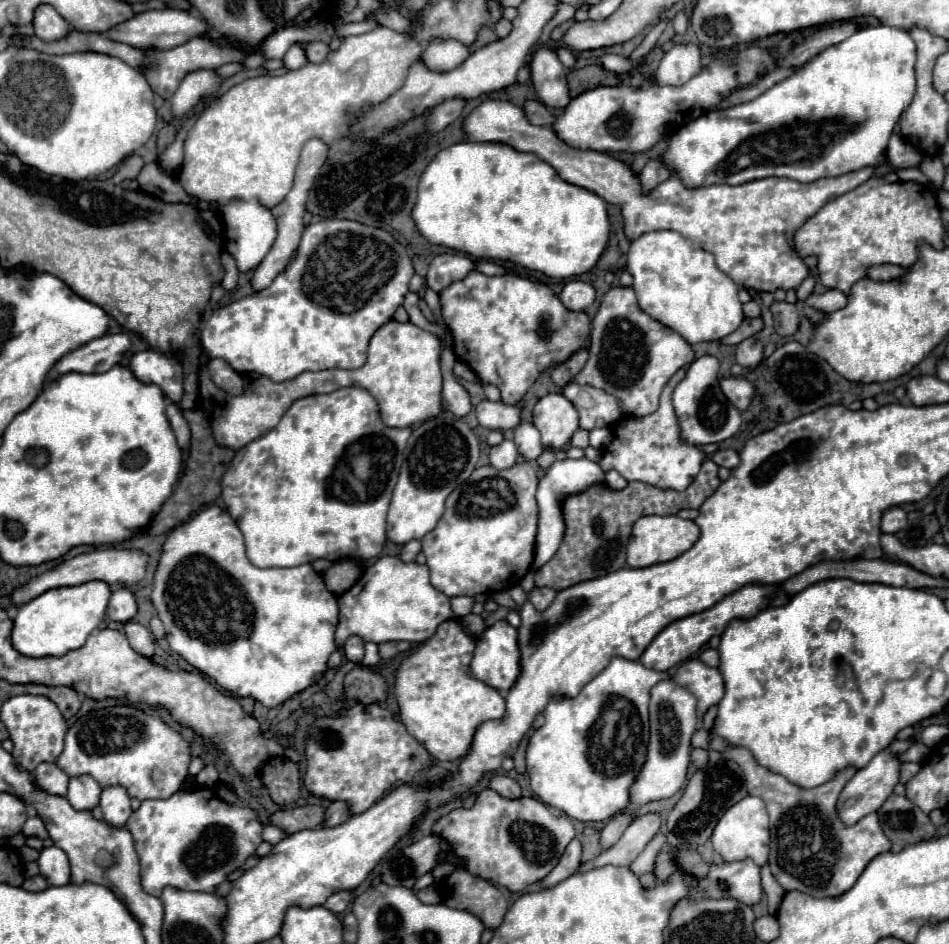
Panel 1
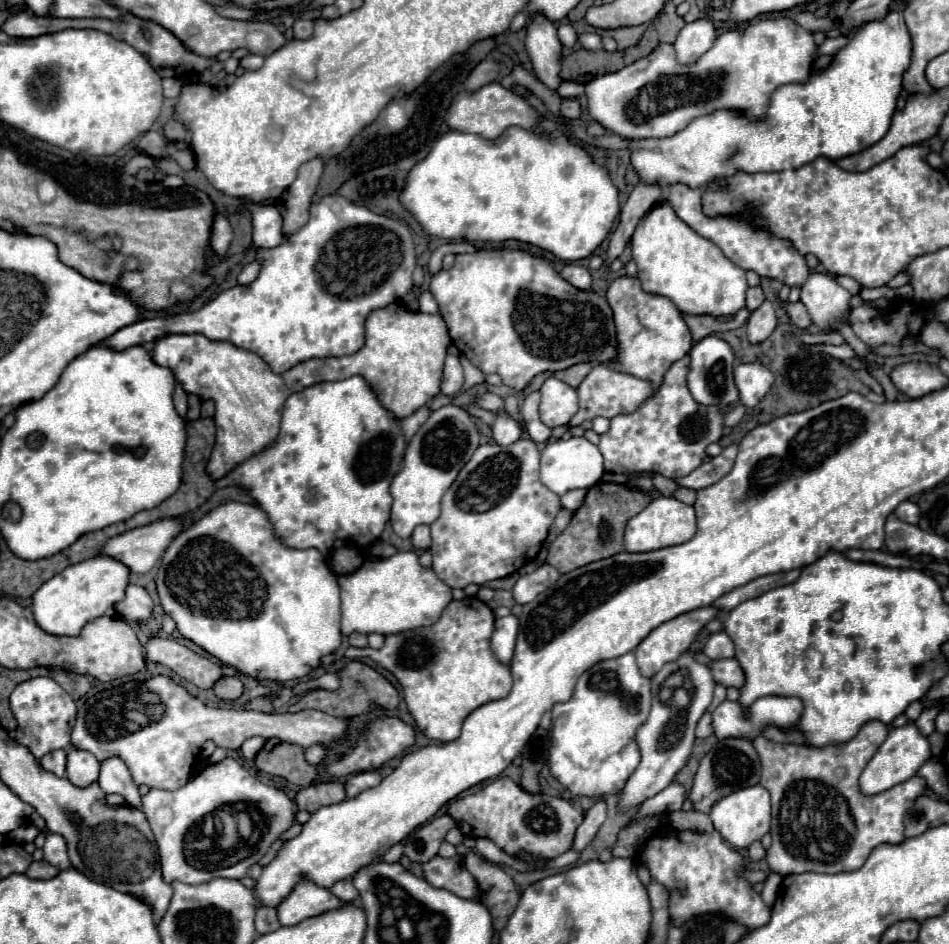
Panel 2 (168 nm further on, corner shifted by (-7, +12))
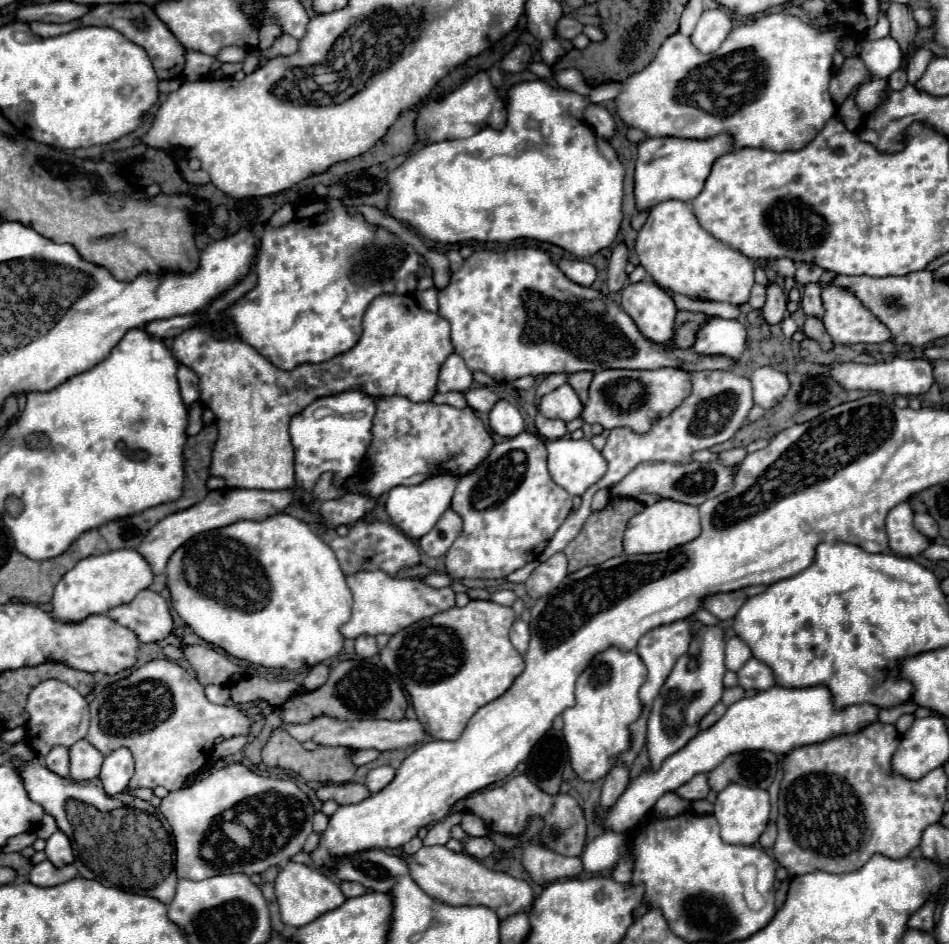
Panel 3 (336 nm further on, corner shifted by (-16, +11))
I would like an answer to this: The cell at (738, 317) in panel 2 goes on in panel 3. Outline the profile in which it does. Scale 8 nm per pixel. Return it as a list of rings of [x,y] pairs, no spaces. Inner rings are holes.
[[[678,311],[676,315],[676,347],[690,349],[696,341],[698,329],[702,329],[704,323],[708,323],[712,317],[706,313],[692,313],[692,311]]]

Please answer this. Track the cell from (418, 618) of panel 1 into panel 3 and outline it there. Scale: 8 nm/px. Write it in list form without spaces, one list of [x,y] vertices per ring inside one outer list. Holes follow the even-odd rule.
[[[358,571],[346,577],[346,583],[354,595],[352,617],[342,625],[340,633],[346,639],[356,639],[360,635],[396,635],[400,629],[410,627],[416,621],[434,617],[436,613],[448,611],[456,605],[456,593],[450,587],[434,589],[422,579],[412,577],[390,577],[384,571]]]

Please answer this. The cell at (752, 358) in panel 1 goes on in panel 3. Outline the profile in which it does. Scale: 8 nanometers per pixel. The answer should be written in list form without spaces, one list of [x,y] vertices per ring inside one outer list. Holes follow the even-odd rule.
[[[768,285],[768,299],[766,305],[762,307],[762,315],[768,325],[778,325],[782,323],[786,313],[786,295],[778,285]]]

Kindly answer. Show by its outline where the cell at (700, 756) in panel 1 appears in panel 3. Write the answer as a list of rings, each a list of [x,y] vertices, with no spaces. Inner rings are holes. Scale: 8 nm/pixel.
[[[718,703],[718,705],[716,705],[716,707],[714,707],[714,709],[712,709],[712,711],[710,711],[702,721],[700,721],[700,729],[702,729],[702,731],[710,729],[710,727],[712,727],[712,725],[714,725],[722,715],[724,715],[724,711],[726,711],[726,707],[724,707],[722,703]]]

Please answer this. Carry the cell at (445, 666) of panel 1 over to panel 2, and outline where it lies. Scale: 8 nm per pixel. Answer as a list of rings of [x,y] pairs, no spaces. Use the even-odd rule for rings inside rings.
[[[475,596],[463,598],[463,600],[453,600],[441,614],[441,618],[427,626],[427,628],[415,628],[399,634],[389,634],[385,638],[385,646],[379,650],[365,648],[361,654],[369,656],[373,662],[389,670],[401,684],[403,688],[403,698],[405,704],[417,724],[417,728],[431,740],[439,742],[451,742],[459,736],[463,720],[479,706],[501,700],[509,694],[513,678],[511,670],[507,664],[499,662],[497,656],[491,652],[491,632],[493,632],[495,616],[493,610],[481,602]]]

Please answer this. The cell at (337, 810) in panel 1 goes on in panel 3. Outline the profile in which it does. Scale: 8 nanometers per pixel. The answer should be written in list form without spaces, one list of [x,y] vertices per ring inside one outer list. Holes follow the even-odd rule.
[[[388,765],[374,767],[374,769],[368,771],[364,785],[370,789],[370,793],[378,793],[380,789],[384,789],[394,779],[394,775],[396,775],[396,771],[392,767],[388,767]]]

